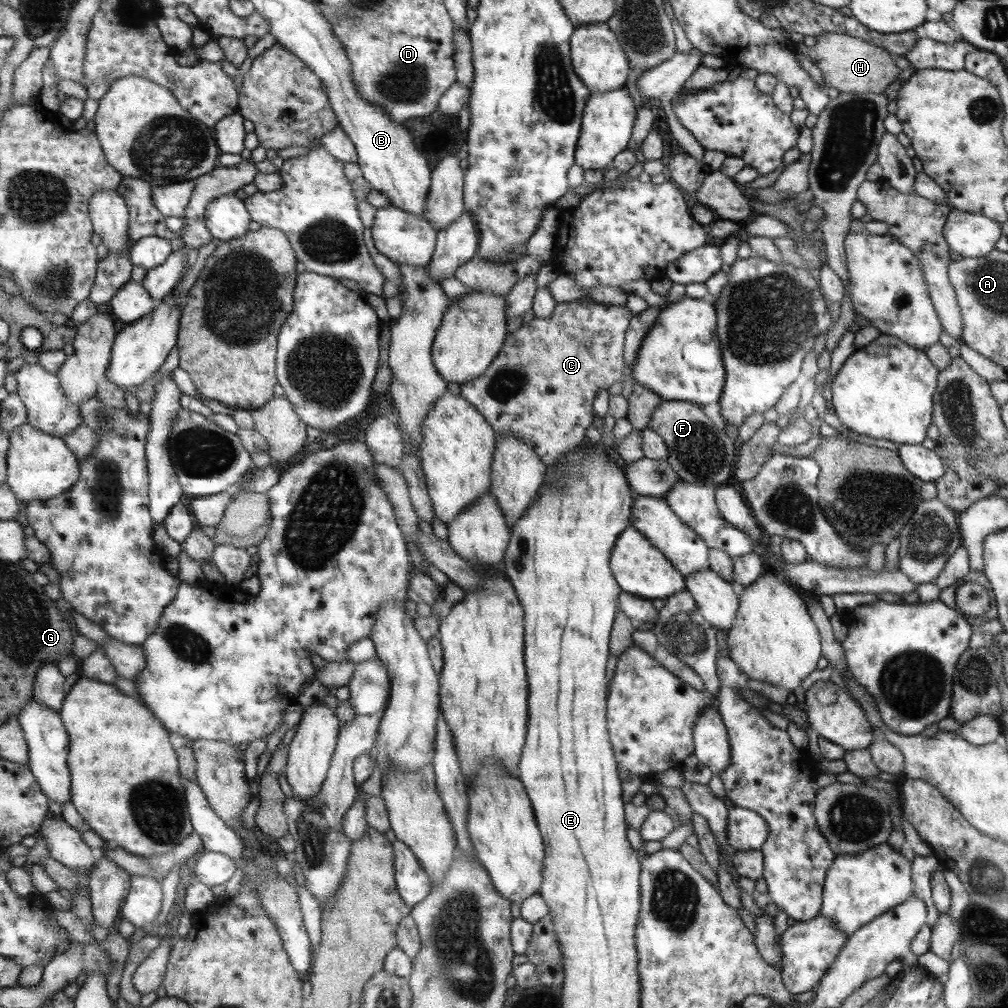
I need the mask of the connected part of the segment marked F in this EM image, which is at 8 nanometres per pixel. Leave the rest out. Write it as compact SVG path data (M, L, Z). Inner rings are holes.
M661 401L654 408L648 422L648 428L653 432L656 432L663 439L668 450L668 457L666 461L672 468L673 472L677 474L679 479L688 481L691 484L713 484L715 486L724 486L727 482L727 478L731 476L733 462L736 462L735 446L725 446L725 444L715 446L717 436L721 436L721 434L719 434L719 432L715 432L715 430L709 430L709 426L711 426L711 424L709 424L709 418L707 418L707 414L703 414L703 412L699 410L699 406L693 406L693 403L679 401Z

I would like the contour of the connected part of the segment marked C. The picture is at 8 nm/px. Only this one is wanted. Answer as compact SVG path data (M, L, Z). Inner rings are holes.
M587 300L556 303L548 318L532 319L505 335L500 354L493 359L485 374L461 383L459 395L484 416L496 435L513 433L532 448L545 464L554 466L561 455L583 440L583 432L593 420L591 402L595 394L621 380L623 334L628 330L627 322L631 320L633 317L625 305L595 304Z

